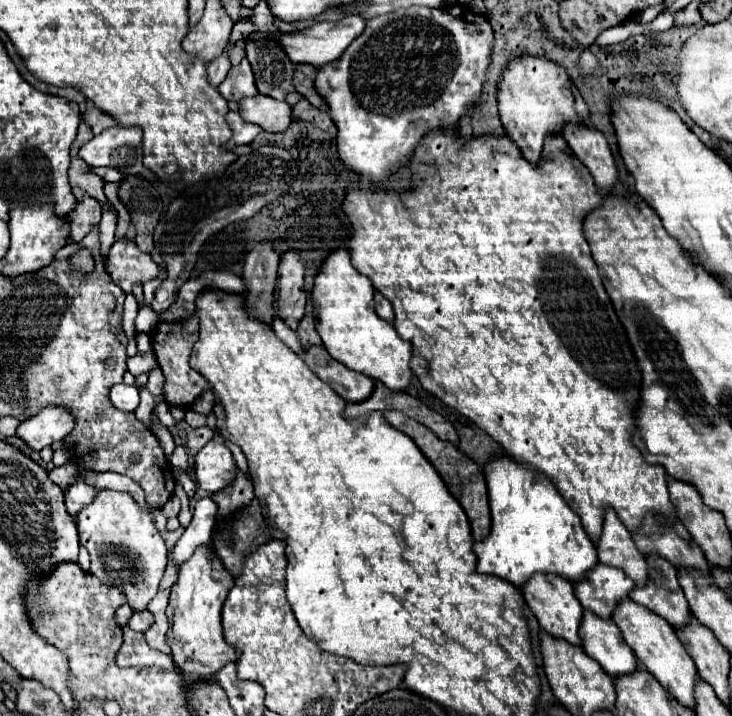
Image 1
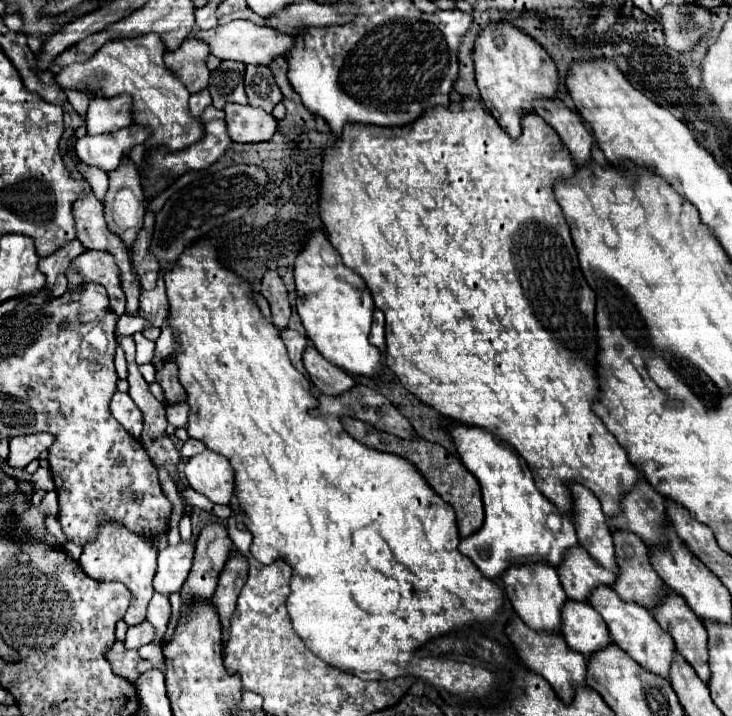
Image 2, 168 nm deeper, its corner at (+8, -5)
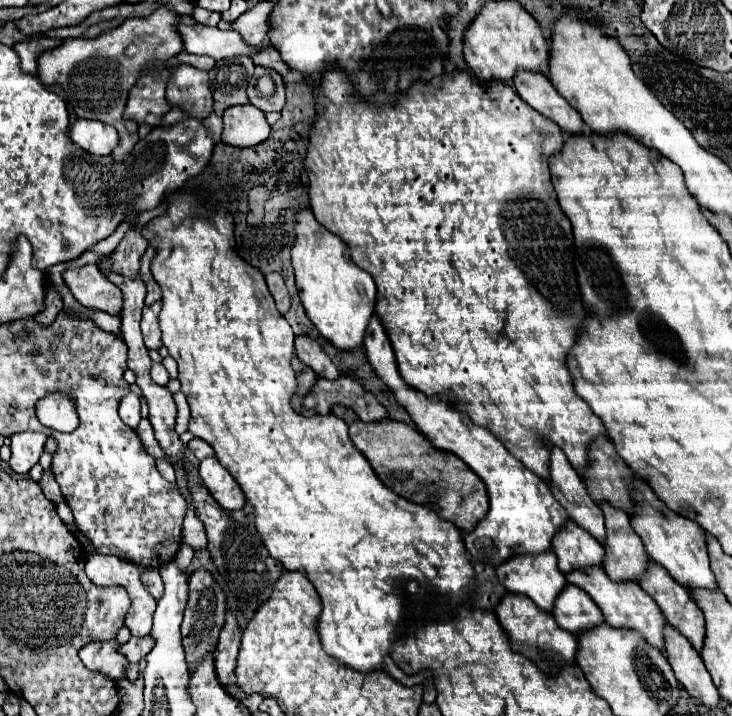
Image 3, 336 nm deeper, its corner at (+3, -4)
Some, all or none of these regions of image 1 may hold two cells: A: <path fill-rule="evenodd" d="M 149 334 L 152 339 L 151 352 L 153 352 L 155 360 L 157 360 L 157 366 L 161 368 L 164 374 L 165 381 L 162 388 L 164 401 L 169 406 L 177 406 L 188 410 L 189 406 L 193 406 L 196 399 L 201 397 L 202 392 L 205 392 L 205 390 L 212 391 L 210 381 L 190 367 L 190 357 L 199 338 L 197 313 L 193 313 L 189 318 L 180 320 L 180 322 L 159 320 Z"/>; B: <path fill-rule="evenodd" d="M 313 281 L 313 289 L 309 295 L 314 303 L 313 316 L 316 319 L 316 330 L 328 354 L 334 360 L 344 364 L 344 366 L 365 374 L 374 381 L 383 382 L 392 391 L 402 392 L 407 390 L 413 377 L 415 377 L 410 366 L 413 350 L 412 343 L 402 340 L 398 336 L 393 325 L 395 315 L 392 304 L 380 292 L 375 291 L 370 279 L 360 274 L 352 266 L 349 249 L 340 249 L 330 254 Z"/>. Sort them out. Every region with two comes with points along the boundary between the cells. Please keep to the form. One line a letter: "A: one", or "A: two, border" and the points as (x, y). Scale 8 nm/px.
A: one
B: two, border (374, 290), (372, 298), (375, 312), (382, 319), (392, 324)

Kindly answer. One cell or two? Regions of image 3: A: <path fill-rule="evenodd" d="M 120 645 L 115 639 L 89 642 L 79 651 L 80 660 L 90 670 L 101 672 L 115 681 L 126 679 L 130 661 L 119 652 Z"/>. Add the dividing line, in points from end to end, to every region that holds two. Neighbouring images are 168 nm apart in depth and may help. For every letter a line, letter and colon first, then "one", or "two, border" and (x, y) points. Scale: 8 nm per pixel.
A: one

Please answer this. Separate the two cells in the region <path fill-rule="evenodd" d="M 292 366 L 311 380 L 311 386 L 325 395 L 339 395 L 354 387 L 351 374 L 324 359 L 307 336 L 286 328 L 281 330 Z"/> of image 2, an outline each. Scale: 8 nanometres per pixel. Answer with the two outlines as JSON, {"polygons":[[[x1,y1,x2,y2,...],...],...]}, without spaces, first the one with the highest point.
{"polygons":[[[286,328,281,330,281,337,286,344,287,355,289,355,292,366,296,368,304,377,309,378,304,367,302,355,305,347,310,343,307,336,300,335,298,331]],[[309,343,305,347,302,361,308,372,309,380,311,380,311,386,319,393,335,396,354,387,353,376,324,359,313,344]]]}

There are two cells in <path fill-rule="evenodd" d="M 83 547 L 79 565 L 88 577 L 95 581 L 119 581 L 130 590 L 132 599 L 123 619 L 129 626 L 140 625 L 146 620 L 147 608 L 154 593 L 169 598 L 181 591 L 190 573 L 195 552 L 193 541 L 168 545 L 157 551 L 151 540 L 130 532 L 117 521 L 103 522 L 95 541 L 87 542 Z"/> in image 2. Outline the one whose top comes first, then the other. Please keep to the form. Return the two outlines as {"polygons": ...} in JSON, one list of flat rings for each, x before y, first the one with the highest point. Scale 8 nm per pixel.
{"polygons":[[[117,521,103,522,95,541,87,542,83,547,79,560,82,571,95,581,119,581,126,585,132,599,123,620,129,626,140,625,146,620,147,608,155,593,153,579,157,571,157,548,151,540,130,532]],[[193,541,168,545,157,551,157,571,153,579,155,593,169,598,181,591,190,573,194,552]]]}

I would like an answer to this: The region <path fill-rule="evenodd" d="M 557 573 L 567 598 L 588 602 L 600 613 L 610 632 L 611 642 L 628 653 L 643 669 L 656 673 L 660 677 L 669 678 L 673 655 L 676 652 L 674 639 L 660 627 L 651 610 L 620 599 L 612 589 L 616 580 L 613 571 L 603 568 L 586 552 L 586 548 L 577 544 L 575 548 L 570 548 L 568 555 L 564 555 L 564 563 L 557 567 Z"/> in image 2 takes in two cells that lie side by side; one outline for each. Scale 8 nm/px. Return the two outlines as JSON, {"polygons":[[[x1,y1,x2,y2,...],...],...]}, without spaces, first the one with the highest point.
{"polygons":[[[579,544,564,555,564,563,557,567,557,573,567,598,573,601,587,602,593,589,612,586,616,580,613,571,603,568]],[[607,585,593,589,592,595,589,596,587,602,603,617,610,632,611,642,614,642,619,649,628,653,643,669,656,673,660,677,669,678,676,646,674,646,672,636,664,631,654,619,651,610,632,602,623,601,612,589,612,586]]]}

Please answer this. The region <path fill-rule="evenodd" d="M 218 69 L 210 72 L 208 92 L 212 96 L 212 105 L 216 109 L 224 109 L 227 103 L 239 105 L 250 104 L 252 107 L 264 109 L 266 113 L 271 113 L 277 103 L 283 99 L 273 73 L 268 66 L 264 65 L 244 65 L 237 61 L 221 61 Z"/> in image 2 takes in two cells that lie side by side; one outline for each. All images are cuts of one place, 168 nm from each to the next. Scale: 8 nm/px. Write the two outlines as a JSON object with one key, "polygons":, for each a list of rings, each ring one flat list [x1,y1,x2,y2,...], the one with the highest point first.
{"polygons":[[[225,60,218,69,210,72,208,92,212,96,212,105,216,109,224,109,227,103,247,105,248,98,244,88,246,65]],[[246,65,244,88,248,104,264,109,266,113,272,114,274,106,283,99,282,92,268,66]]]}

